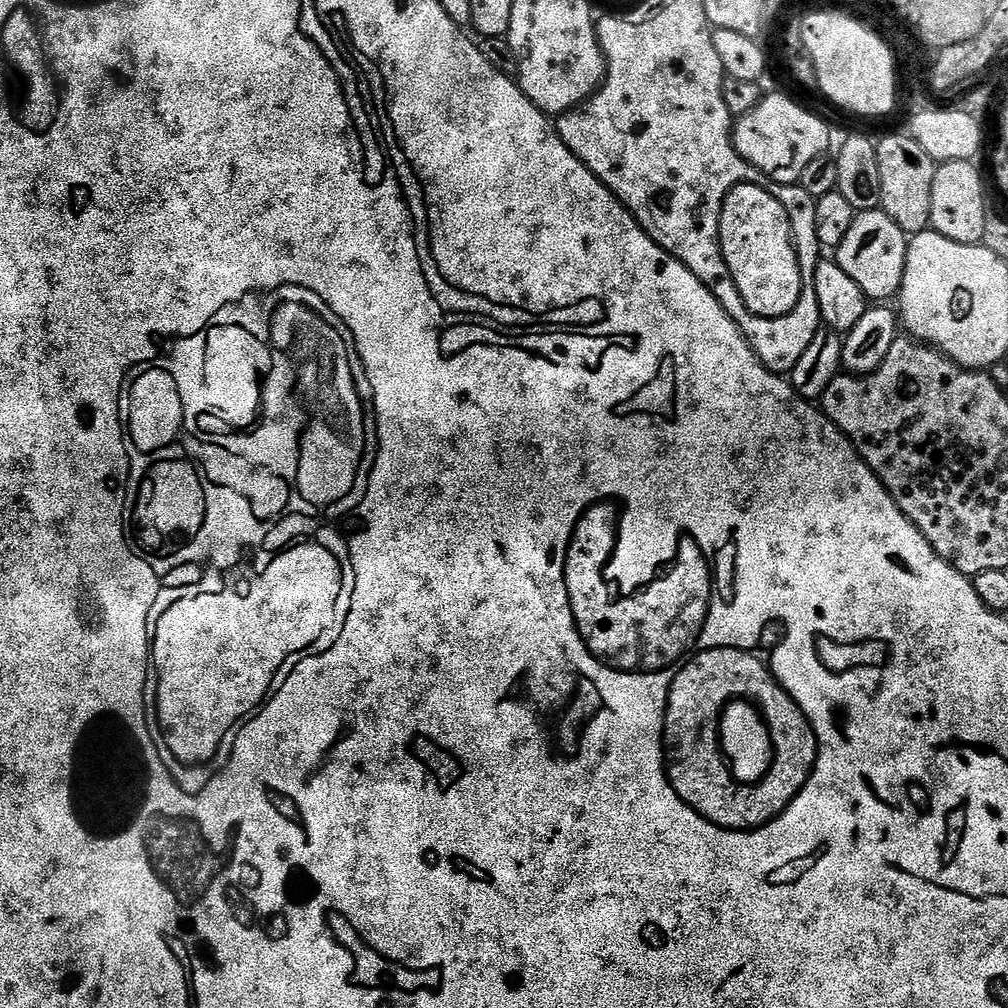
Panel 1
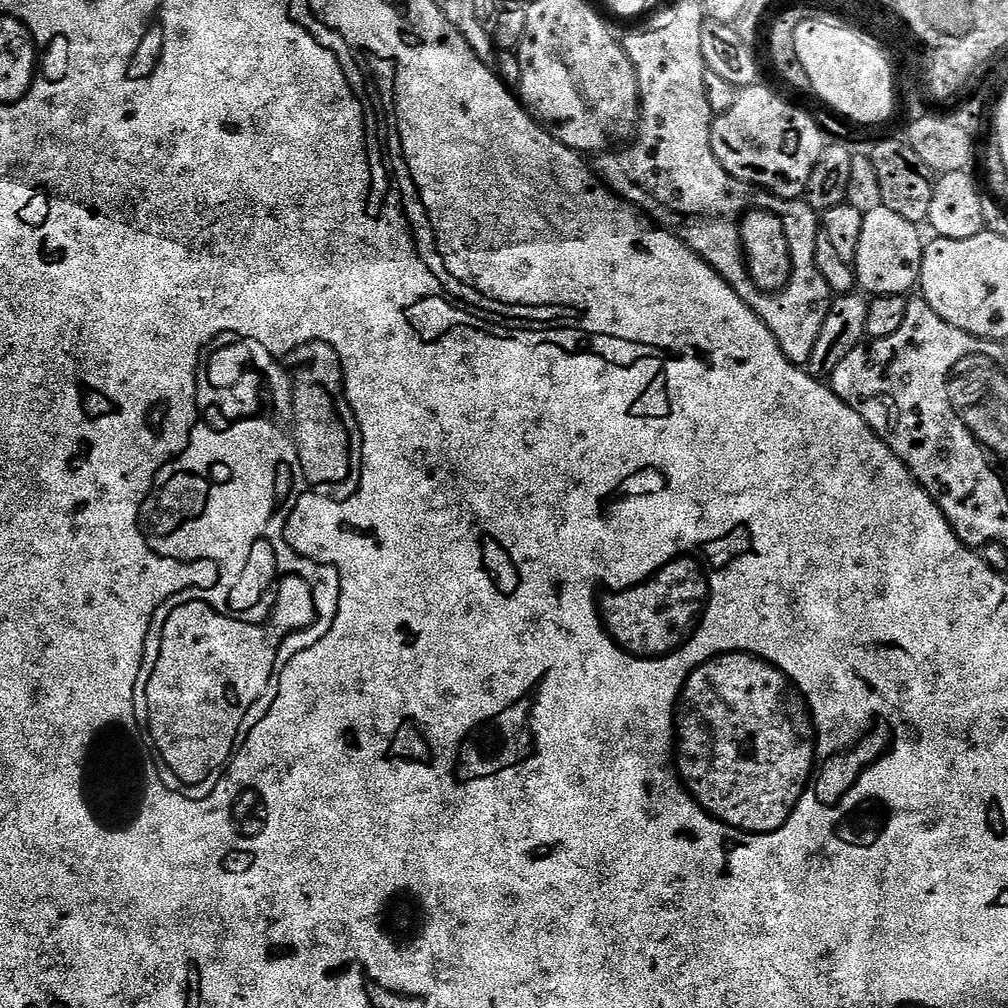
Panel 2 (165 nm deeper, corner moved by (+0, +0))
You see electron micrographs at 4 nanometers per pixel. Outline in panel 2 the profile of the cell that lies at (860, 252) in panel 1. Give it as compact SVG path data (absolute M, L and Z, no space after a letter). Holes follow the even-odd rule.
M885 204L864 213L854 271L857 285L861 289L864 287L869 297L904 296L917 287L926 243L920 231L917 225L906 222L906 218L894 214Z

